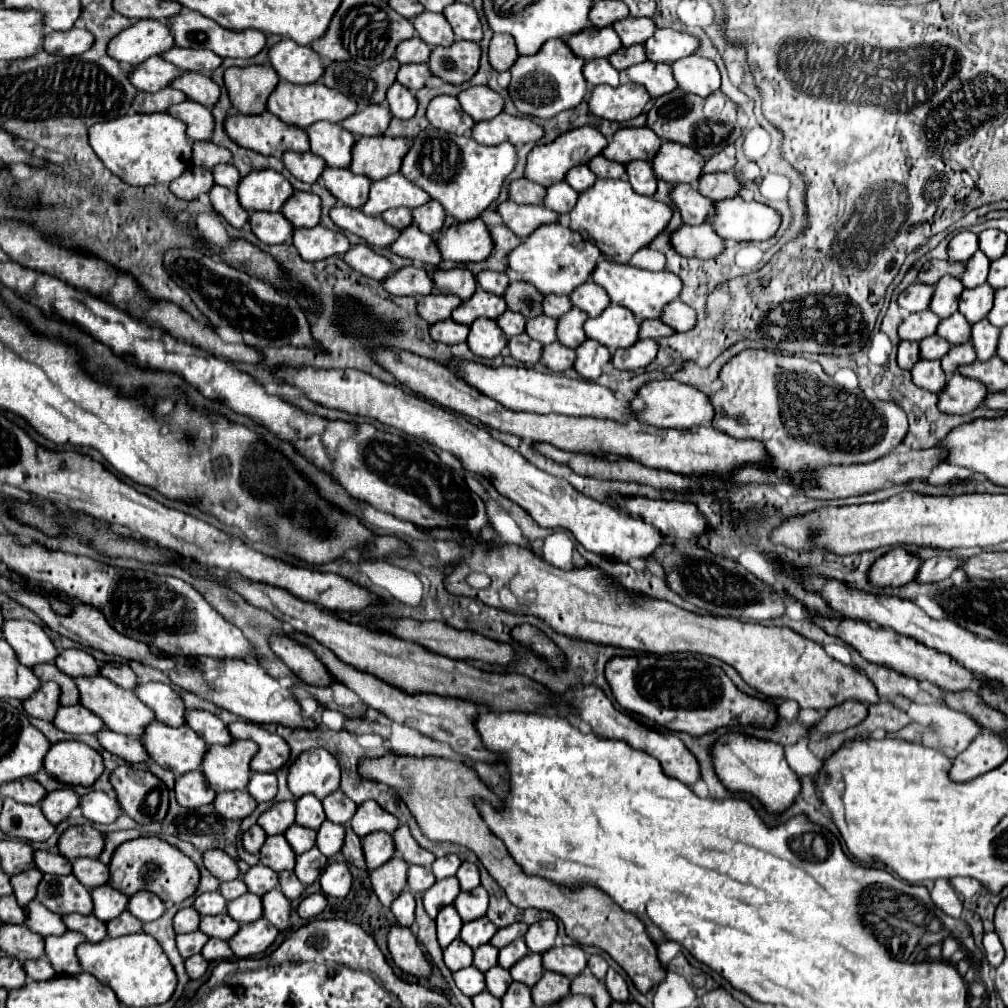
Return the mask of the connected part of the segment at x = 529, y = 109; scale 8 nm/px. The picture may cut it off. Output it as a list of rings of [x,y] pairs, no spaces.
[[[552,38],[536,54],[518,56],[518,60],[510,68],[512,80],[506,92],[510,94],[520,114],[536,116],[536,118],[552,118],[582,102],[586,94],[586,80],[582,76],[582,64],[584,60],[578,58],[566,46],[562,38]]]

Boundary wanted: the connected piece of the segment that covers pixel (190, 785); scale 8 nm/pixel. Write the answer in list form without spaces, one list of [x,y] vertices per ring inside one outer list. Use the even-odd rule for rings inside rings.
[[[200,770],[186,772],[184,776],[176,778],[174,792],[176,792],[178,804],[186,806],[186,808],[200,808],[204,804],[210,804],[216,796],[216,792],[208,786],[208,782]]]

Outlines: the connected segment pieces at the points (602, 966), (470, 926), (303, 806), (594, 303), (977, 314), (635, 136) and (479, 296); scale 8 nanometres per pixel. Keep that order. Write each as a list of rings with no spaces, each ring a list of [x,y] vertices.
[[[592,954],[588,958],[588,972],[592,972],[598,980],[604,980],[606,970],[608,970],[608,964],[606,964],[606,960],[600,954]]]
[[[482,916],[482,918],[478,918],[478,920],[464,922],[464,926],[462,926],[462,930],[460,930],[460,938],[462,938],[468,946],[478,948],[480,944],[486,944],[486,942],[492,938],[494,932],[496,932],[496,926],[494,926],[486,916]]]
[[[306,794],[296,800],[296,824],[316,830],[324,820],[326,820],[324,808],[316,796]]]
[[[586,282],[586,284],[580,284],[578,288],[572,290],[572,294],[568,296],[572,306],[574,308],[580,308],[584,314],[588,314],[590,318],[592,316],[598,316],[608,304],[608,294],[604,292],[604,288],[600,288],[598,284],[594,282]]]
[[[982,284],[980,288],[972,288],[972,290],[962,292],[958,310],[964,314],[964,318],[970,324],[986,318],[988,310],[992,308],[992,292],[994,292],[994,288],[990,284]]]
[[[646,126],[620,128],[602,150],[602,156],[622,164],[628,164],[632,160],[648,160],[656,154],[656,148],[660,148],[660,144],[662,140]]]
[[[476,290],[468,300],[464,300],[454,312],[452,312],[452,320],[456,320],[458,324],[472,324],[472,320],[484,316],[484,318],[496,318],[500,316],[500,312],[506,310],[504,298],[484,292],[484,290]]]

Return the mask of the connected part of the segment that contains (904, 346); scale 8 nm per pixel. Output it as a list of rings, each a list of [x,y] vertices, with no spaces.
[[[902,340],[898,344],[898,354],[896,354],[896,360],[898,360],[898,366],[904,368],[904,370],[910,370],[912,364],[920,358],[920,350],[918,350],[918,344],[916,342],[906,342]]]

